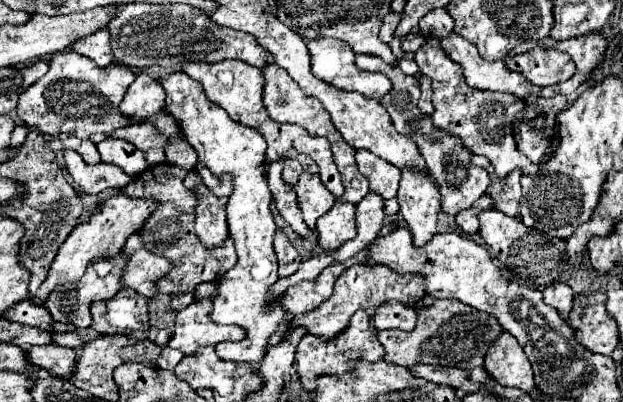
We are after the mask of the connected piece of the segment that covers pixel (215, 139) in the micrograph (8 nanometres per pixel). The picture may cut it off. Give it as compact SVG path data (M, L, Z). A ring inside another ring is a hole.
M183 71L165 73L163 77L159 77L159 83L167 91L167 113L179 123L185 139L197 151L199 161L205 163L211 169L211 173L231 173L235 179L235 191L229 197L225 209L229 235L233 237L239 261L219 281L219 295L213 299L211 321L239 325L247 331L247 339L243 339L241 343L219 343L215 347L217 355L223 361L235 363L261 361L265 357L265 345L269 337L275 333L277 325L285 315L285 311L281 307L275 307L275 303L271 303L269 297L269 289L279 277L277 257L273 251L275 221L269 209L273 195L267 187L267 177L263 177L267 143L255 129L235 123L219 105L211 103L205 97L203 85L195 83Z

